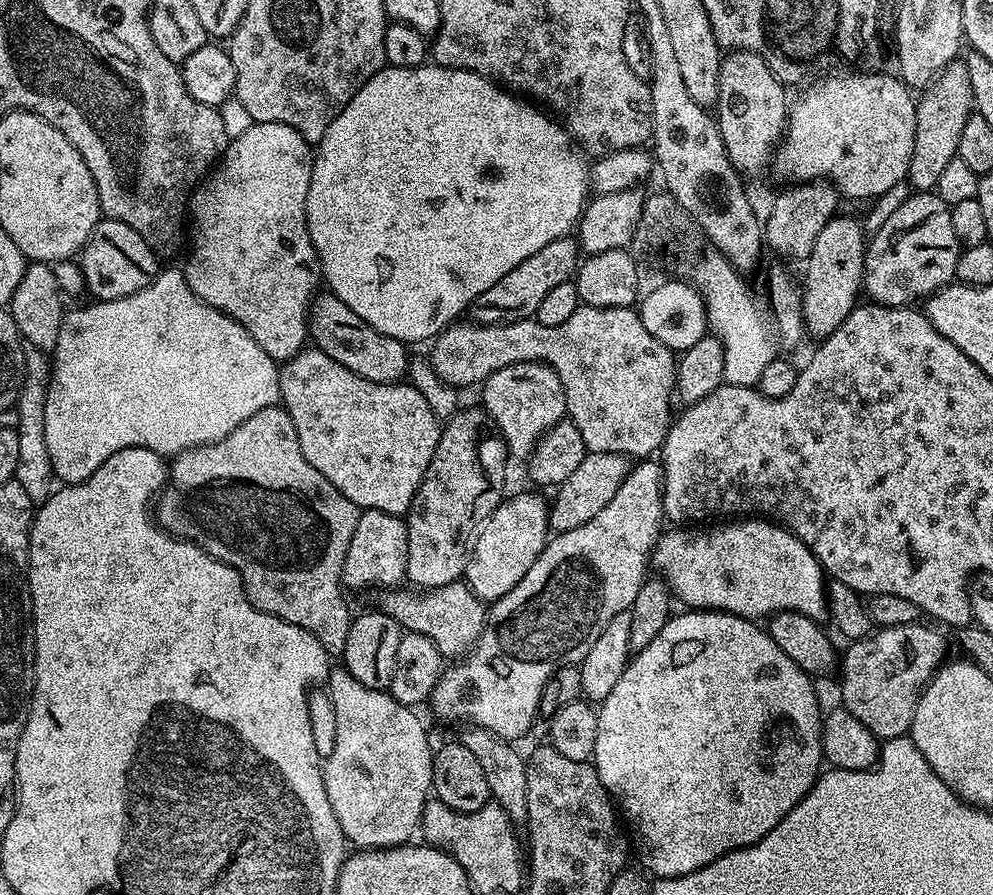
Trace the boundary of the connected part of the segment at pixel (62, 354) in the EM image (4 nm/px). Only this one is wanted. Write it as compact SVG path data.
M179 267L168 268L156 273L155 278L146 285L142 290L138 290L134 294L130 294L126 298L118 298L117 300L96 300L88 304L85 308L76 308L65 315L62 322L62 330L58 334L58 342L54 349L54 355L51 357L51 384L48 386L48 397L45 400L45 436L46 449L49 451L52 470L57 481L64 484L80 484L86 478L90 478L94 474L94 470L98 470L98 466L102 466L102 462L106 462L106 458L110 458L114 454L118 454L118 450L126 450L127 448L149 448L165 458L175 457L177 454L187 452L189 448L199 448L201 444L217 444L220 440L225 440L234 429L242 422L246 422L246 418L250 418L254 414L258 414L258 410L266 410L267 408L279 405L280 398L280 368L277 361L270 358L270 354L266 354L266 350L262 350L262 346L258 346L258 342L254 342L254 338L245 330L238 322L234 322L234 318L230 318L224 312L218 311L214 306L210 306L206 302L202 302L202 298L198 298L198 294L194 294L194 290L190 290L190 286L186 282L183 271Z

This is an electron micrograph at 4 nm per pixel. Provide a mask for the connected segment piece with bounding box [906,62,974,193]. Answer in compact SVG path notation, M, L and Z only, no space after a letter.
M953 62L944 69L944 73L940 75L932 84L923 89L922 95L916 100L916 130L914 136L914 154L910 158L910 166L908 167L907 181L912 185L917 193L932 192L936 187L938 178L942 178L942 173L946 170L946 165L954 159L958 154L958 138L962 138L962 126L966 126L966 122L972 115L974 115L974 105L972 102L972 91L970 90L970 78L968 77L968 66L964 62Z

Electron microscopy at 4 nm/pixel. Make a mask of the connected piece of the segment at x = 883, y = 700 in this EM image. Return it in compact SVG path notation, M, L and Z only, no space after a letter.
M921 622L877 627L861 640L851 641L845 652L843 649L838 664L843 708L854 714L854 718L873 732L877 740L898 738L902 730L911 729L912 714L920 695L945 663L944 644L945 636L928 630Z

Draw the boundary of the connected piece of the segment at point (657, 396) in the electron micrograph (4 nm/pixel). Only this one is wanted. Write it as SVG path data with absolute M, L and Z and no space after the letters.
M586 304L576 308L574 314L570 314L570 318L562 322L562 326L542 326L535 318L491 324L464 323L449 324L430 344L432 368L438 378L442 378L453 388L465 390L471 384L483 385L492 372L506 366L522 362L547 364L549 368L555 368L562 382L568 407L567 419L578 426L578 434L582 434L582 442L589 452L648 458L663 445L670 423L668 407L674 404L678 356L662 346L662 342L658 342L658 338L654 338L654 334L650 334L650 330L642 326L642 318L635 307L595 308Z

